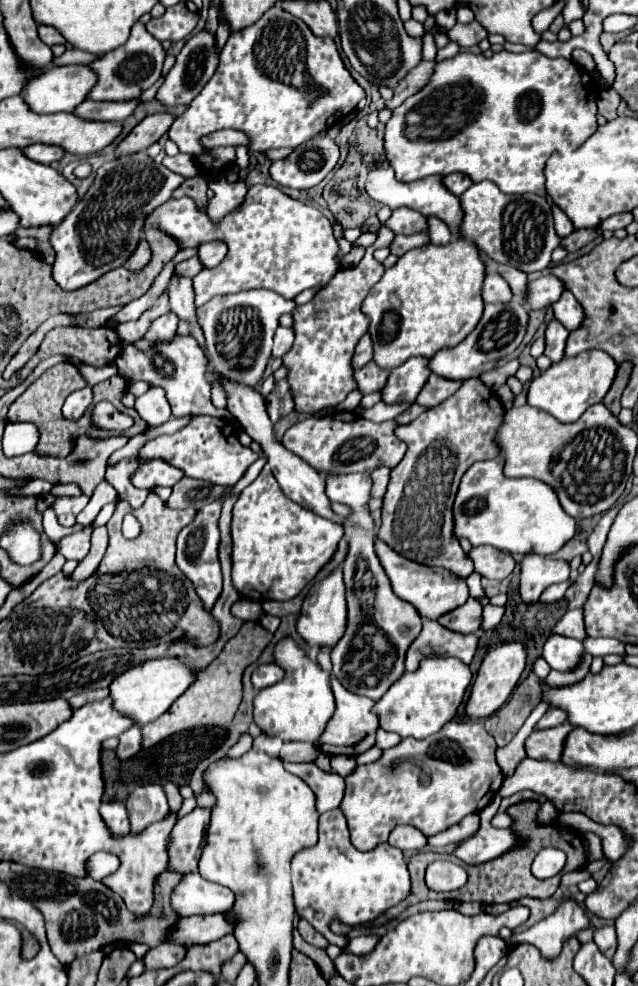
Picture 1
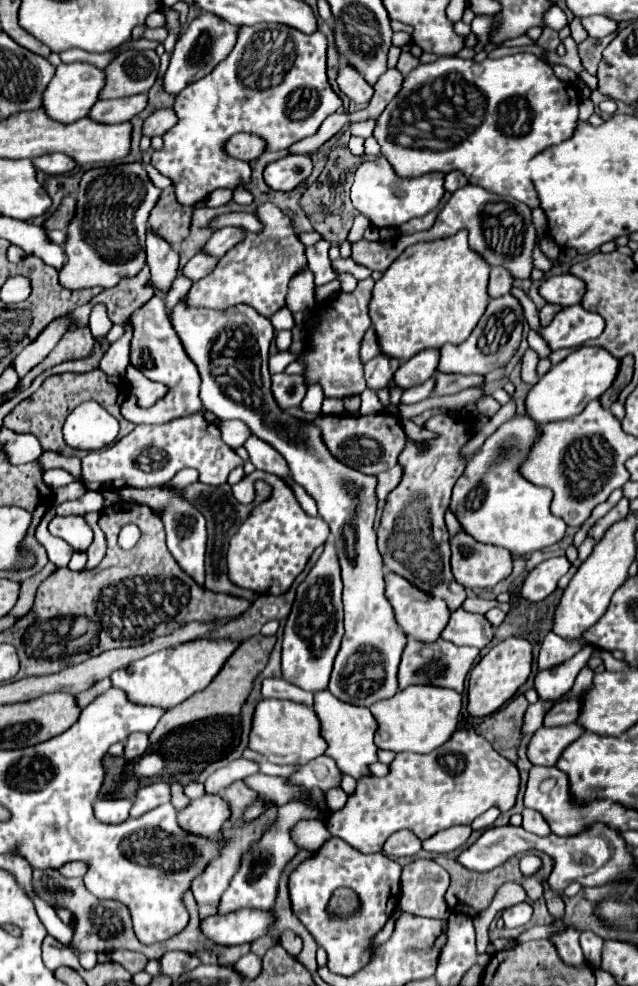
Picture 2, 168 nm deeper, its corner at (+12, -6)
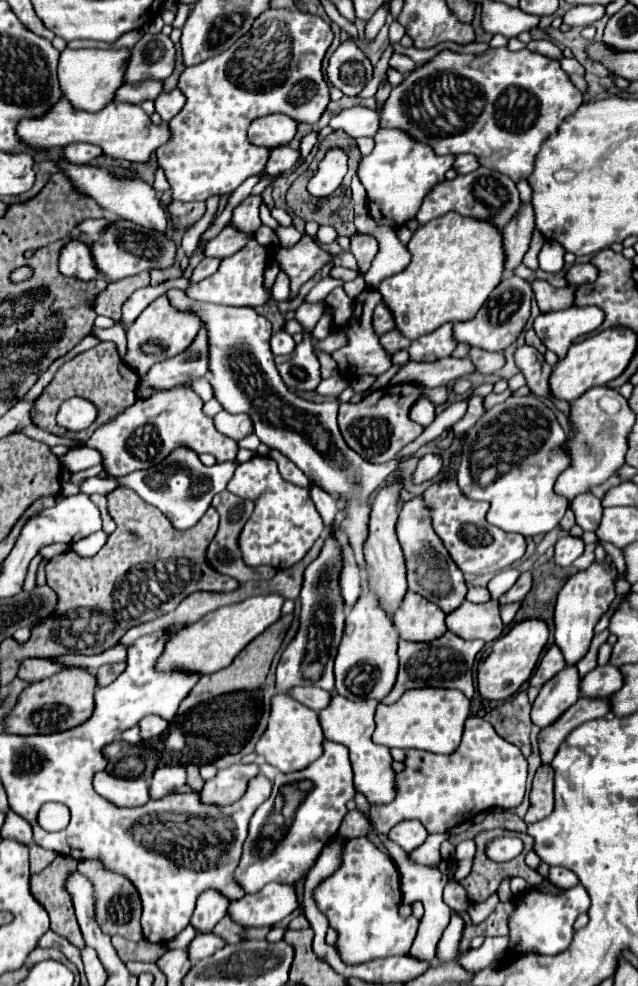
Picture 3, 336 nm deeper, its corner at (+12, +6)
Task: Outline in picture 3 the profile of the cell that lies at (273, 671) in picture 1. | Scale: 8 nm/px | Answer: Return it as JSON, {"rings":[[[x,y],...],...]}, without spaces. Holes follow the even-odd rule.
{"rings":[[[296,688],[296,690],[290,690],[290,696],[298,702],[302,702],[304,706],[312,708],[314,712],[322,712],[330,700],[332,700],[332,694],[322,690],[322,688]]]}

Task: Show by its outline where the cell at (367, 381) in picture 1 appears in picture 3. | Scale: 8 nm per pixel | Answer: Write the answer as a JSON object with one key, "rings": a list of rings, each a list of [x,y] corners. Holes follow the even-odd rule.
{"rings":[[[390,330],[390,332],[386,332],[386,334],[382,334],[380,336],[380,344],[390,352],[390,354],[394,354],[394,352],[398,352],[400,348],[408,348],[410,346],[410,340],[408,338],[404,338],[402,334],[400,334],[400,330]]]}

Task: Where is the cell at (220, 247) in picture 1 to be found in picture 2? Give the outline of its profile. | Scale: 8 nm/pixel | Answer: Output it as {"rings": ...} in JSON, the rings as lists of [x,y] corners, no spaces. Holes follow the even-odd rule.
{"rings":[[[222,228],[212,234],[212,238],[204,244],[202,252],[214,258],[222,258],[236,242],[240,242],[240,238],[244,238],[242,228]]]}

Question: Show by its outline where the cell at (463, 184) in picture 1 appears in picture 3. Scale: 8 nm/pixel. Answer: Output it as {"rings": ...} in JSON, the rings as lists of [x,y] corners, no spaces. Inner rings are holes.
{"rings":[[[460,154],[460,156],[456,158],[454,170],[456,170],[458,174],[468,174],[468,172],[474,172],[478,166],[480,166],[480,162],[478,162],[478,158],[476,158],[474,154]]]}

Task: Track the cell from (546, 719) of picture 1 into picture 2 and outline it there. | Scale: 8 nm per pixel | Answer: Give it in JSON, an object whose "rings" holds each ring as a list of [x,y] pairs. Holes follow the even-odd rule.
{"rings":[[[570,698],[566,702],[556,704],[554,708],[550,708],[550,712],[544,716],[544,726],[564,726],[564,724],[572,724],[578,716],[578,708],[580,708],[580,698]]]}

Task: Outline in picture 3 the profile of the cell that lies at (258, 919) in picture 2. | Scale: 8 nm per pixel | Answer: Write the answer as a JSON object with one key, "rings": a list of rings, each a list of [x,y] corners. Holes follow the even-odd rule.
{"rings":[[[272,882],[256,894],[246,894],[240,902],[230,902],[228,914],[232,914],[240,926],[276,926],[296,910],[296,888]]]}

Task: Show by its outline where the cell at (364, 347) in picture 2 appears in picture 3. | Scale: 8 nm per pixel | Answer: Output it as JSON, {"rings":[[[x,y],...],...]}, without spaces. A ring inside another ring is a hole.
{"rings":[[[380,302],[374,310],[374,330],[378,334],[384,334],[384,332],[392,330],[394,326],[396,326],[396,322],[394,322],[394,316],[392,316],[390,308],[384,302]]]}

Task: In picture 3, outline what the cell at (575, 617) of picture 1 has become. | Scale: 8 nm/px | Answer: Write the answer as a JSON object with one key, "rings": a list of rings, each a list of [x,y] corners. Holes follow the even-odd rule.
{"rings":[[[552,644],[552,646],[546,650],[540,666],[536,668],[536,672],[532,674],[532,678],[530,678],[528,684],[534,686],[534,688],[542,688],[548,680],[552,680],[552,678],[554,678],[558,672],[562,672],[564,668],[566,668],[566,666],[564,666],[564,658],[562,658],[560,650]]]}

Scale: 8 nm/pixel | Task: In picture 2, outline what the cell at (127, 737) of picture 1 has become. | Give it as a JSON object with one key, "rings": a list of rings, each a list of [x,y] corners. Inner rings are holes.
{"rings":[[[130,734],[126,744],[124,744],[124,758],[126,760],[136,760],[148,750],[148,734]]]}

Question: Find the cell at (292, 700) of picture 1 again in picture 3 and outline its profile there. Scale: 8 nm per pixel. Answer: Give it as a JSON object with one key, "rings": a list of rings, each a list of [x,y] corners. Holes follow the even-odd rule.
{"rings":[[[276,694],[272,698],[270,724],[264,732],[264,738],[260,738],[260,742],[256,744],[256,754],[262,756],[278,772],[296,772],[304,770],[322,756],[322,740],[324,734],[318,722],[318,714],[314,710],[308,710],[304,704],[296,702],[292,696]]]}

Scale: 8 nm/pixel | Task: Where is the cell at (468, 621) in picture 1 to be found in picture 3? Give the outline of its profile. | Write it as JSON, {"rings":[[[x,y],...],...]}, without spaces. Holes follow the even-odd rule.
{"rings":[[[490,600],[484,604],[474,602],[462,602],[460,608],[456,608],[452,614],[446,616],[446,626],[450,632],[464,640],[484,640],[494,642],[500,638],[504,624],[500,620],[498,602]]]}

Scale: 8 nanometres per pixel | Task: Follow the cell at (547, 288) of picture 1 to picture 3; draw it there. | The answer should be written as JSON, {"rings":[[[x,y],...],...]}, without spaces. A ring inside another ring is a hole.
{"rings":[[[576,262],[568,274],[566,274],[568,282],[572,284],[586,284],[586,282],[594,282],[598,278],[598,270],[592,262]]]}

